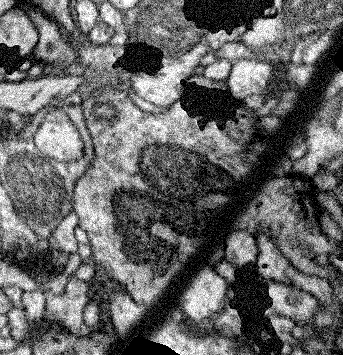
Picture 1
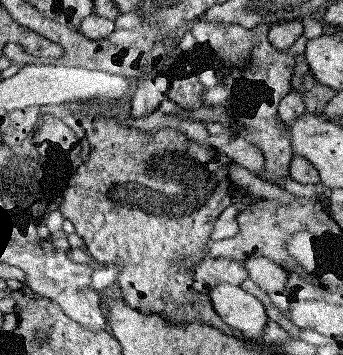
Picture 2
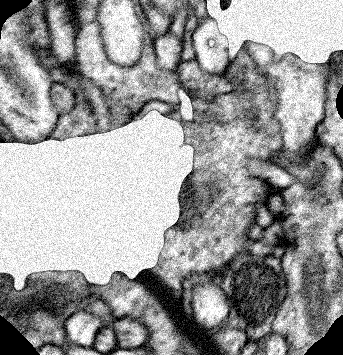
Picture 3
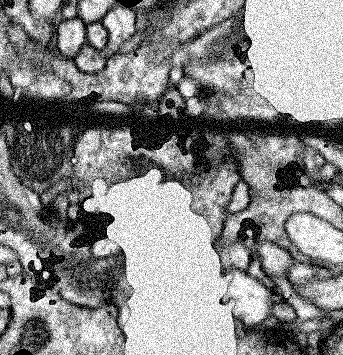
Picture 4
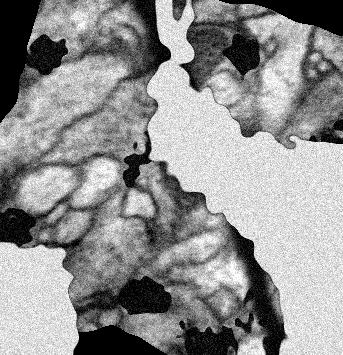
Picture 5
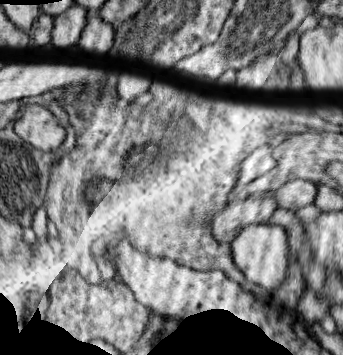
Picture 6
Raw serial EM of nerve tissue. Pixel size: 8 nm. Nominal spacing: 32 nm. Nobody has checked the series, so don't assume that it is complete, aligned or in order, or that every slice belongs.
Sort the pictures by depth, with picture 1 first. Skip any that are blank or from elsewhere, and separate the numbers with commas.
1, 5, 6, 2, 3, 4

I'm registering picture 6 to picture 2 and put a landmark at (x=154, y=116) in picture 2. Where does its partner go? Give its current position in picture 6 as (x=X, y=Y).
(x=139, y=106)

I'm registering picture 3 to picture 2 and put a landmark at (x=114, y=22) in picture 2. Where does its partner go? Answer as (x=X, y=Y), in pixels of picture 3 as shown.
(x=111, y=323)

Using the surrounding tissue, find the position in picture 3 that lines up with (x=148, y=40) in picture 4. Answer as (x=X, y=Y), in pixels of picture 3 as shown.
(x=81, y=290)

